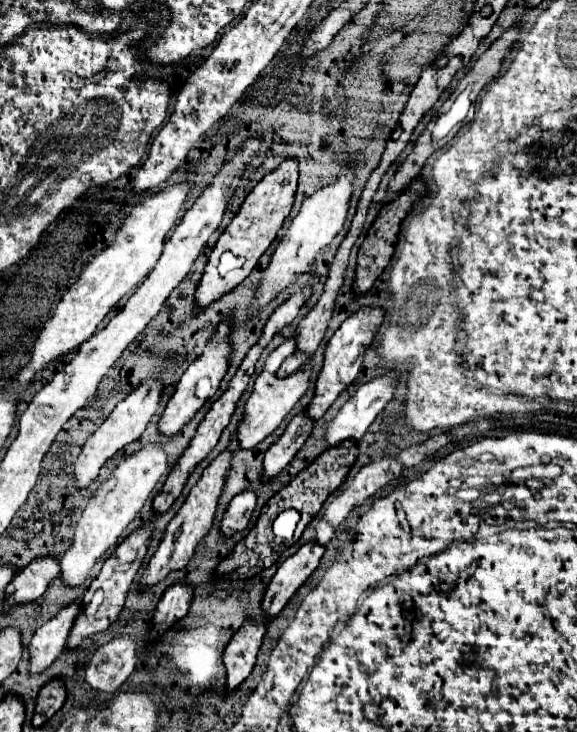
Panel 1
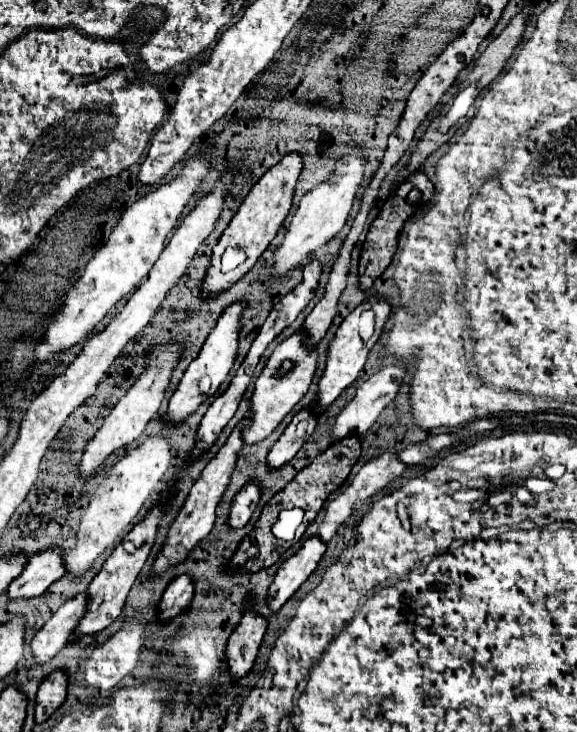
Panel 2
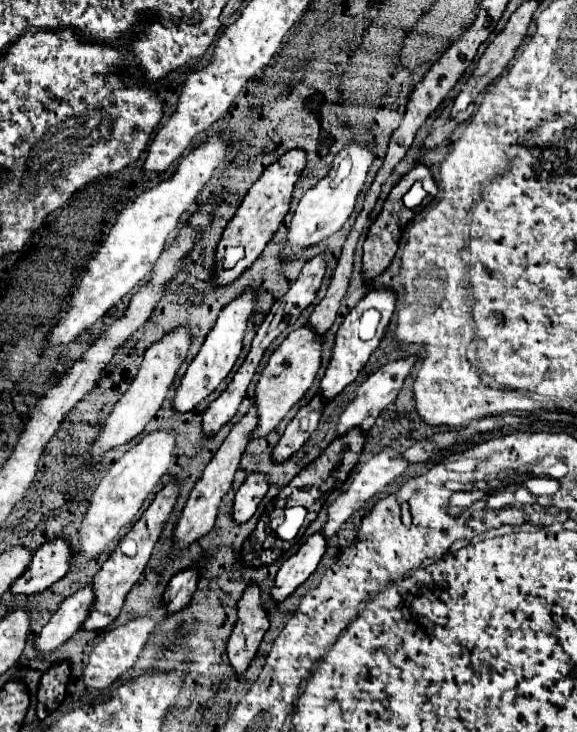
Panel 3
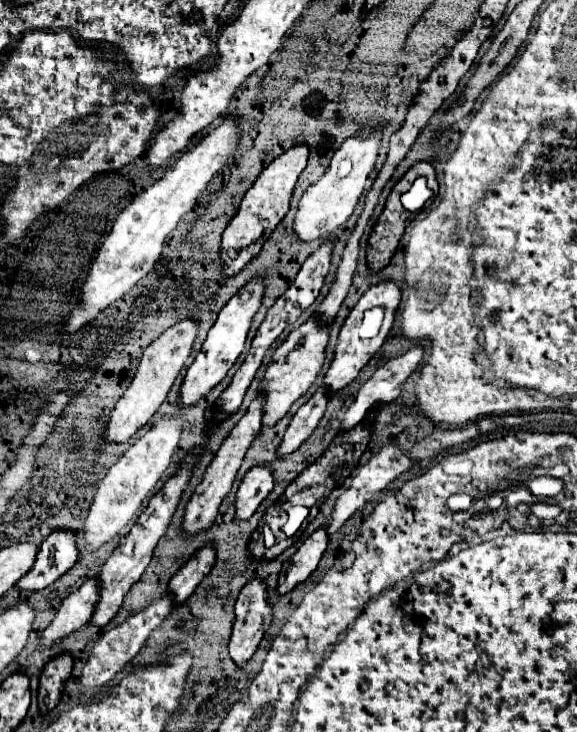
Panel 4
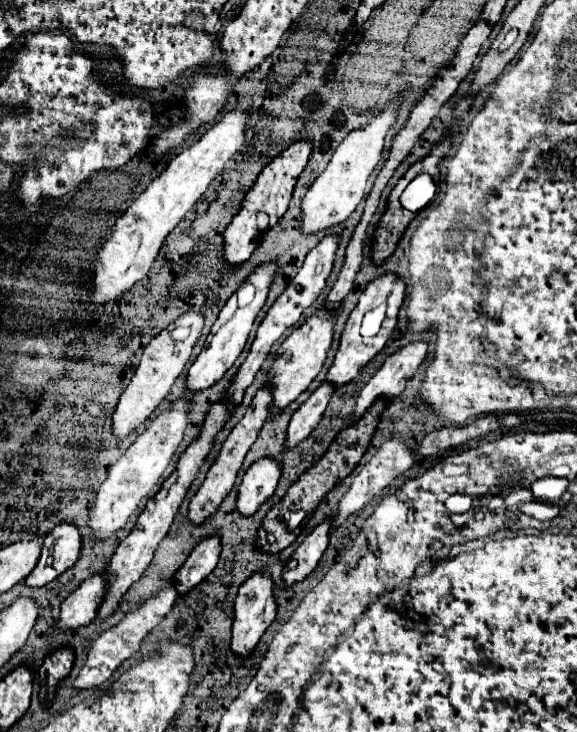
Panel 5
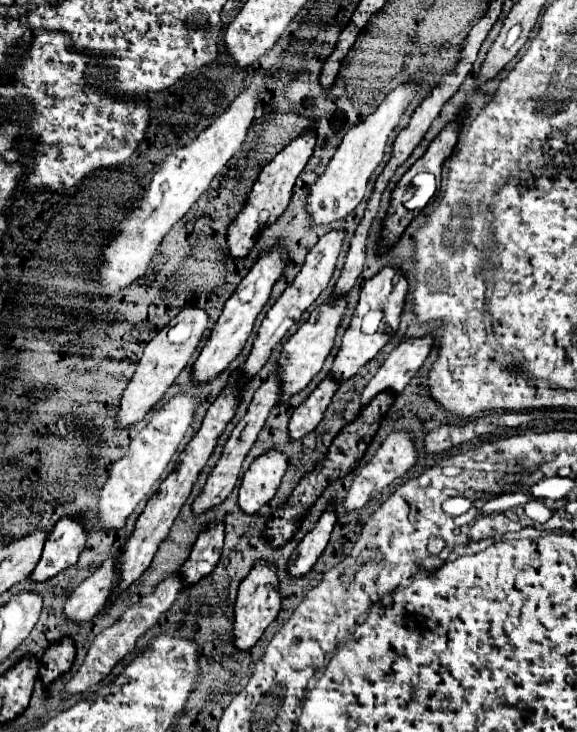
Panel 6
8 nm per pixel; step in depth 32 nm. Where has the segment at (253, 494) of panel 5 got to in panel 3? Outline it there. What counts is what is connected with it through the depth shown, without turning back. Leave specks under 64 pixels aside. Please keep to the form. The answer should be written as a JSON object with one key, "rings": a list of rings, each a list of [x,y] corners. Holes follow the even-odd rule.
{"rings":[[[262,472],[248,474],[234,498],[234,520],[236,522],[250,520],[252,514],[256,512],[260,500],[266,496],[268,488],[270,488],[270,480],[266,474],[262,474]]]}

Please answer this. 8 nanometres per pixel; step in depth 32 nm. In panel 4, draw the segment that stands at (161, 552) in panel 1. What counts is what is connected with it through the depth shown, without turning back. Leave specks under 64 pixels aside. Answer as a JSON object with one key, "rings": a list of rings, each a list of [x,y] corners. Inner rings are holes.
{"rings":[[[256,396],[254,402],[248,406],[248,412],[244,414],[244,418],[232,428],[230,436],[224,440],[224,444],[220,446],[216,458],[210,462],[206,474],[204,474],[204,480],[198,484],[196,492],[192,494],[188,506],[186,506],[186,514],[184,514],[184,530],[186,532],[198,532],[198,530],[204,530],[208,528],[216,514],[218,514],[218,506],[220,502],[224,500],[224,496],[230,492],[232,484],[234,484],[234,478],[236,478],[236,472],[244,460],[244,454],[248,452],[250,444],[254,442],[254,438],[258,436],[260,432],[260,426],[262,426],[262,418],[264,418],[264,396]]]}

